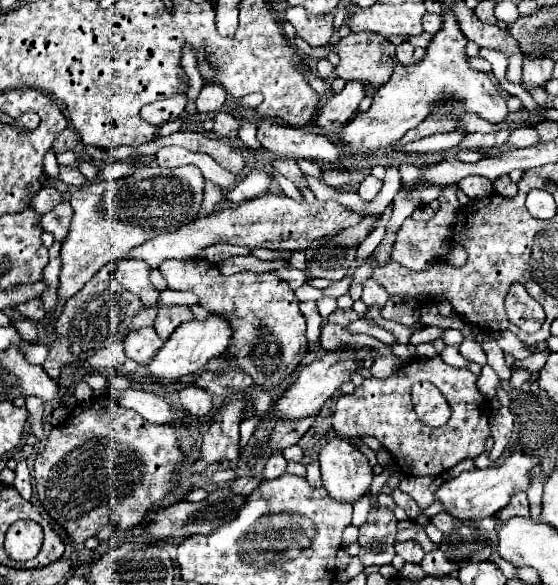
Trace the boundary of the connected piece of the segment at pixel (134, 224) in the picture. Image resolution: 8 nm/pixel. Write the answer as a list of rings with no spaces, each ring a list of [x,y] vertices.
[[[188,164],[174,170],[162,166],[140,166],[132,176],[114,182],[96,182],[76,190],[70,198],[74,208],[70,232],[62,242],[60,258],[60,288],[58,304],[50,318],[46,318],[46,334],[54,334],[56,318],[68,298],[72,298],[84,284],[108,262],[122,260],[128,250],[142,246],[144,242],[178,230],[180,226],[192,222],[200,214],[200,204],[204,196],[204,176],[198,166]]]

